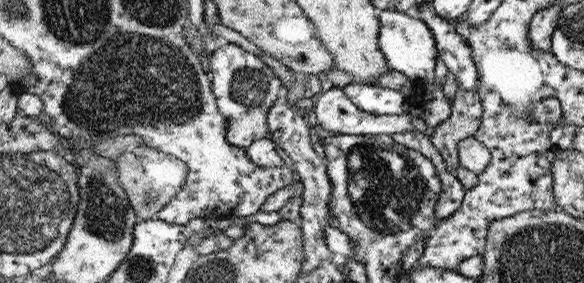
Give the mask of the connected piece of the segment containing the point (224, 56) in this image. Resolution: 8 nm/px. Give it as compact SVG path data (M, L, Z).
M235 43L219 47L209 55L212 89L222 116L228 120L228 143L237 148L249 148L253 142L268 136L268 112L280 98L281 80L269 68L269 60L247 52Z

